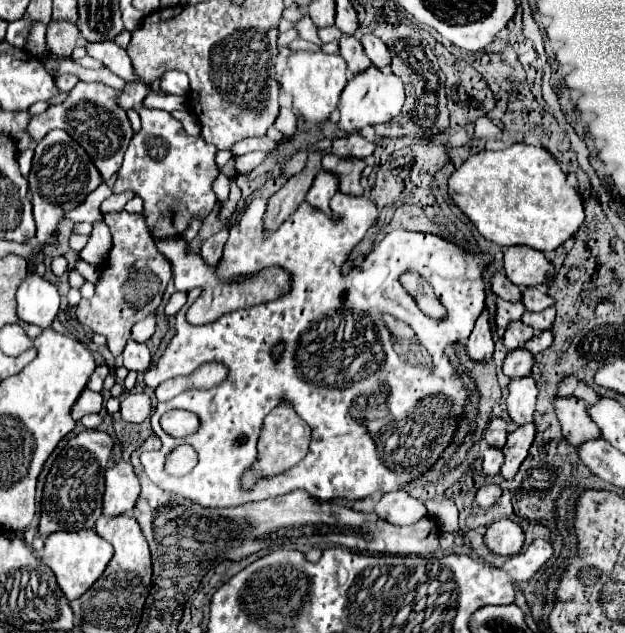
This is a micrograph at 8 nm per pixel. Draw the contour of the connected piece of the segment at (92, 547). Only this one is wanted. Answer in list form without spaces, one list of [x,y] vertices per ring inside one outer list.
[[[79,530],[79,532],[57,532],[49,534],[45,540],[45,550],[41,560],[53,570],[63,594],[67,600],[79,598],[83,592],[91,588],[91,584],[103,574],[105,566],[113,556],[113,546],[97,536],[93,530]]]

